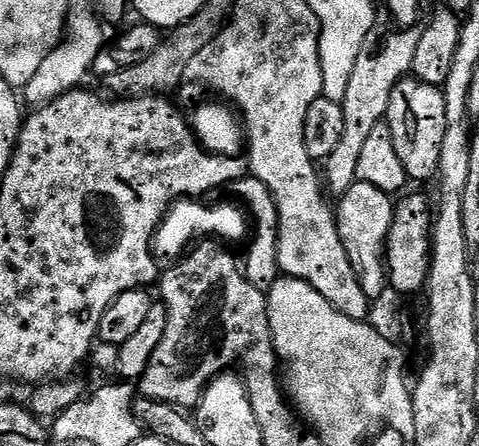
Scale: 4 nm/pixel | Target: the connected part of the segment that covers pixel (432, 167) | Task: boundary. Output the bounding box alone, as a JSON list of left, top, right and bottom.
[385,79,445,182]

